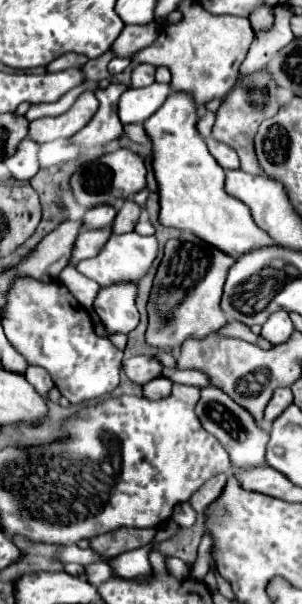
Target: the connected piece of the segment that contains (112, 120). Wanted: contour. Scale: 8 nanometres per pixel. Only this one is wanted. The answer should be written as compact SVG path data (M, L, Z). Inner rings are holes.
M114 82L108 88L98 88L94 94L100 100L96 116L70 138L72 144L82 146L84 160L96 160L104 154L104 144L122 136L122 122L118 120L118 100L122 92L128 90L126 84Z

